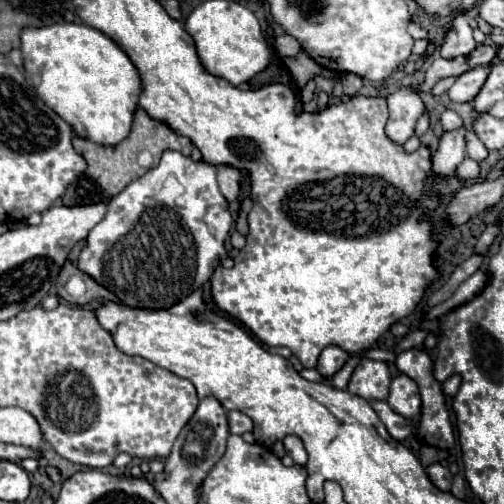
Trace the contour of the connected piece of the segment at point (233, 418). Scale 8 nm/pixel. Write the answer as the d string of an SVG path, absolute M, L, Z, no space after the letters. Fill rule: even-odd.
M228 411L228 421L230 421L230 433L242 435L246 431L252 431L252 419L240 411Z

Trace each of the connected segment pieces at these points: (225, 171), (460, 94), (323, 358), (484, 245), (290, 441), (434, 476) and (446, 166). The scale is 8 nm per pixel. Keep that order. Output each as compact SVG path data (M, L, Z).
M218 165L218 185L226 201L232 201L240 193L240 171L232 165Z
M474 67L474 69L462 73L458 77L458 81L448 89L448 97L458 103L470 103L482 89L482 83L486 81L488 73L490 73L488 67Z
M328 345L322 353L320 353L320 359L318 359L318 371L324 375L324 377L332 377L348 359L348 353L342 351L340 347L336 345Z
M495 224L488 226L479 237L474 252L480 255L487 255L495 237L499 233L499 228Z
M288 435L288 437L284 437L284 439L282 439L282 443L284 443L286 453L294 459L294 463L296 463L296 465L306 465L308 455L306 455L306 449L304 449L302 439L298 439L296 435Z
M434 463L434 465L430 465L430 467L426 469L426 473L428 473L430 481L432 481L440 491L450 491L450 485L452 485L452 473L450 473L446 467Z
M456 129L444 133L436 153L432 155L432 173L438 179L456 177L456 169L466 157L466 143L464 143L466 129Z

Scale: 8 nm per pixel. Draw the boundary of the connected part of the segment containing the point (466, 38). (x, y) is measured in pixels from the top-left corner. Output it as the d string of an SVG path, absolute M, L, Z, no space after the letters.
M456 13L450 23L450 31L446 33L446 41L440 47L440 57L456 59L470 55L474 49L476 49L476 41L472 37L472 27L468 25L464 13Z

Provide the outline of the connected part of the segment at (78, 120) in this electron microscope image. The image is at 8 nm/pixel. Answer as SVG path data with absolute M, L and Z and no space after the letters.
M54 23L46 27L24 27L20 33L24 73L36 95L66 123L72 125L74 133L94 143L116 145L128 133L134 119L134 111L140 97L140 77L128 55L102 31L82 23Z

